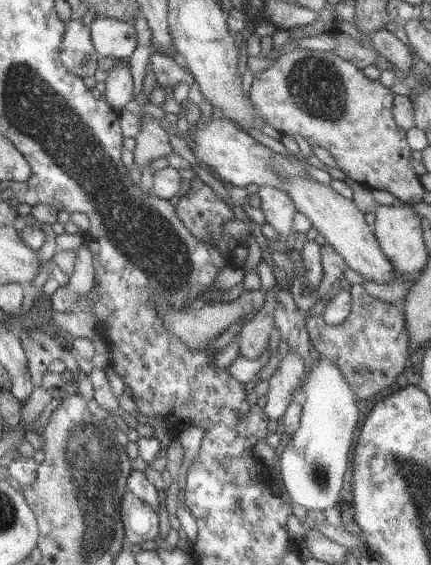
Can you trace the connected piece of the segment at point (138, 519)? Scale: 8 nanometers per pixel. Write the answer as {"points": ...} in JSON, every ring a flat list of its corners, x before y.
{"points":[[125,491,119,506,125,545,141,544,143,541,153,540,159,535,157,511,148,504]]}

